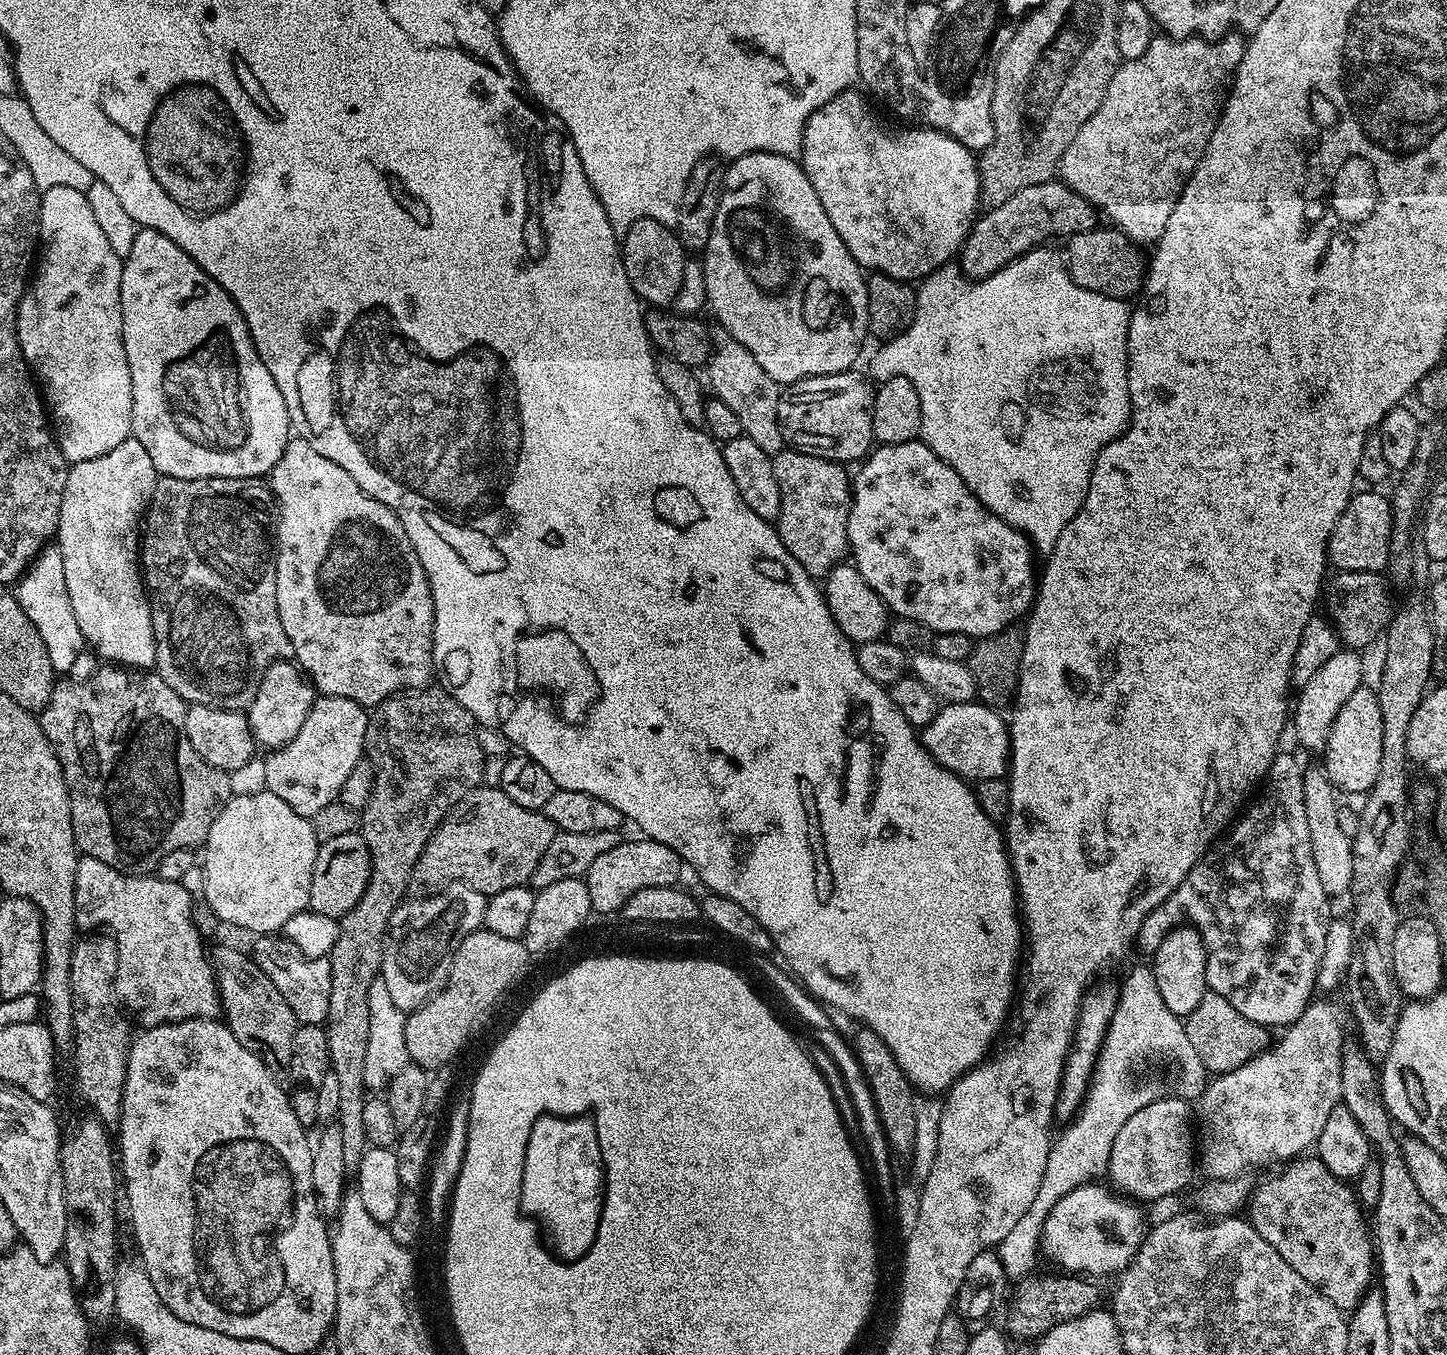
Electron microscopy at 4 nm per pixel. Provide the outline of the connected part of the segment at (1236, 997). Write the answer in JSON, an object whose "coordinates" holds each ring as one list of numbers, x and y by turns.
{"coordinates":[[1277,751,1276,757,1270,762,1268,774,1255,793,1256,801,1254,796,1243,809,1244,817,1242,812,1227,835,1209,848,1193,866,1174,894,1170,894,1166,902,1162,902,1145,918,1136,935,1138,948,1151,953,1154,938,1162,932,1160,924,1166,923,1168,916,1185,916,1188,919,1185,921,1200,931,1206,946,1209,989,1222,994,1222,998,1226,998,1226,1002,1230,1002,1230,1006,1234,1006,1242,1018,1250,1018,1250,1022,1265,1026,1290,1025,1312,1003,1317,991,1316,979,1322,962,1322,950,1326,950,1328,926,1334,916,1328,909,1330,897,1326,890,1322,890,1322,881,1314,866,1310,826,1306,826,1306,802,1302,798,1304,768,1290,753,1284,751]]}

